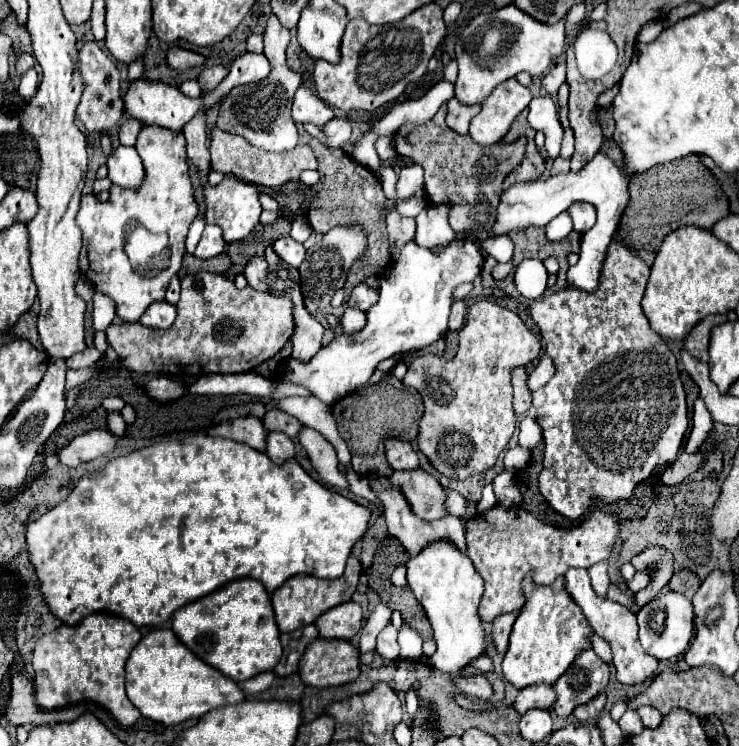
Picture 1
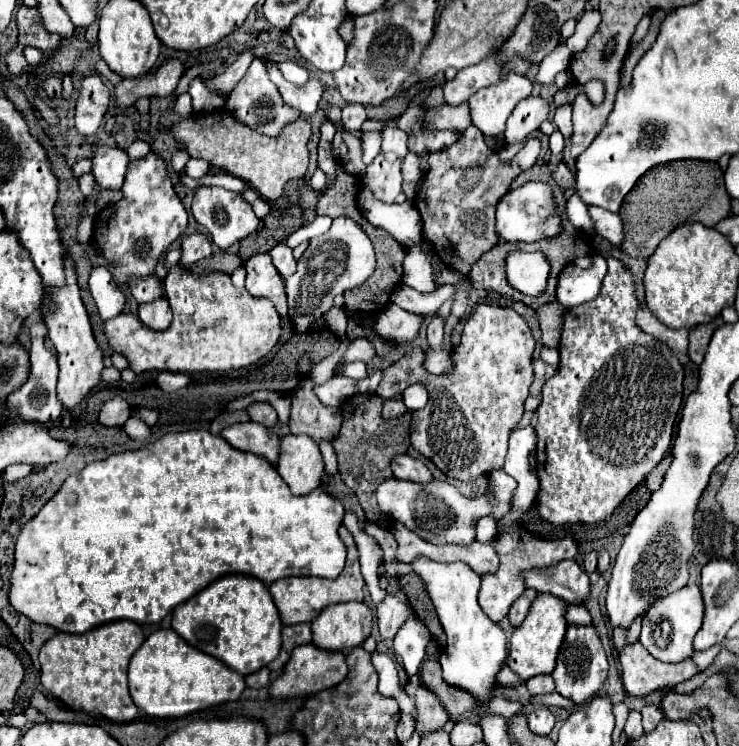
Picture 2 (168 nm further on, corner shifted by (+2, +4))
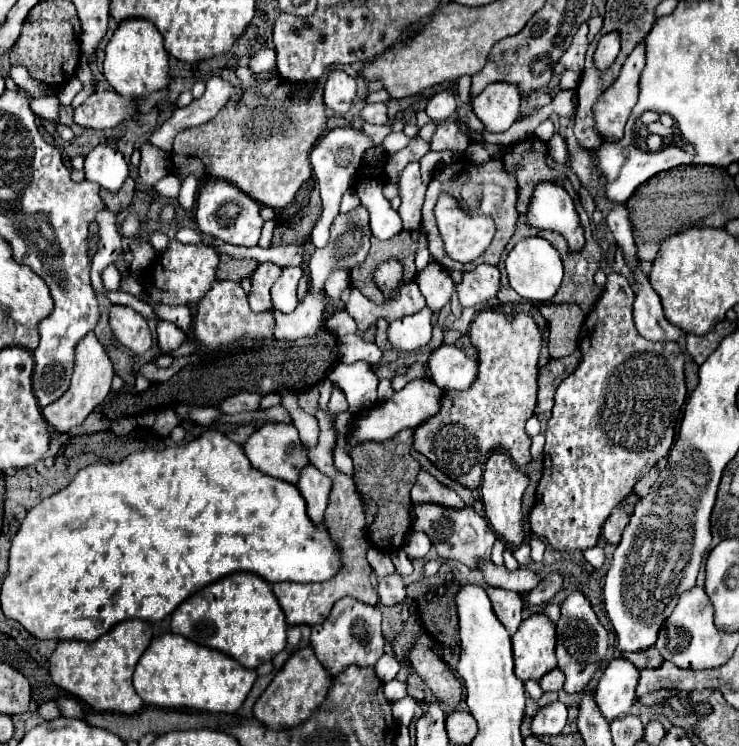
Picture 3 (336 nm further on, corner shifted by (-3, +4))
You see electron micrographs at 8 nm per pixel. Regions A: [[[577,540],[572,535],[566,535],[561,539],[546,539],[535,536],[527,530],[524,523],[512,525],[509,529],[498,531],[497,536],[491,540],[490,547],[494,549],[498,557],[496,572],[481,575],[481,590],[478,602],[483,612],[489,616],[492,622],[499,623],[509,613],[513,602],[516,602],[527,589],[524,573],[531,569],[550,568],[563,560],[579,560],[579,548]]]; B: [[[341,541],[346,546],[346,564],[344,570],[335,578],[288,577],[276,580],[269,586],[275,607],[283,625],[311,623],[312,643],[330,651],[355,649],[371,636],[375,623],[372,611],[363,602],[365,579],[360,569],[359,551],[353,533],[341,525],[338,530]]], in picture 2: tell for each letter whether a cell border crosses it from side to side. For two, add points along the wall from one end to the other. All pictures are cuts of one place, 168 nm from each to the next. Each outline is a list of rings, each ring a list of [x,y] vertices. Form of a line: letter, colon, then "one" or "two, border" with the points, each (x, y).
A: one
B: two, border (362, 601), (351, 600), (331, 603), (311, 623)

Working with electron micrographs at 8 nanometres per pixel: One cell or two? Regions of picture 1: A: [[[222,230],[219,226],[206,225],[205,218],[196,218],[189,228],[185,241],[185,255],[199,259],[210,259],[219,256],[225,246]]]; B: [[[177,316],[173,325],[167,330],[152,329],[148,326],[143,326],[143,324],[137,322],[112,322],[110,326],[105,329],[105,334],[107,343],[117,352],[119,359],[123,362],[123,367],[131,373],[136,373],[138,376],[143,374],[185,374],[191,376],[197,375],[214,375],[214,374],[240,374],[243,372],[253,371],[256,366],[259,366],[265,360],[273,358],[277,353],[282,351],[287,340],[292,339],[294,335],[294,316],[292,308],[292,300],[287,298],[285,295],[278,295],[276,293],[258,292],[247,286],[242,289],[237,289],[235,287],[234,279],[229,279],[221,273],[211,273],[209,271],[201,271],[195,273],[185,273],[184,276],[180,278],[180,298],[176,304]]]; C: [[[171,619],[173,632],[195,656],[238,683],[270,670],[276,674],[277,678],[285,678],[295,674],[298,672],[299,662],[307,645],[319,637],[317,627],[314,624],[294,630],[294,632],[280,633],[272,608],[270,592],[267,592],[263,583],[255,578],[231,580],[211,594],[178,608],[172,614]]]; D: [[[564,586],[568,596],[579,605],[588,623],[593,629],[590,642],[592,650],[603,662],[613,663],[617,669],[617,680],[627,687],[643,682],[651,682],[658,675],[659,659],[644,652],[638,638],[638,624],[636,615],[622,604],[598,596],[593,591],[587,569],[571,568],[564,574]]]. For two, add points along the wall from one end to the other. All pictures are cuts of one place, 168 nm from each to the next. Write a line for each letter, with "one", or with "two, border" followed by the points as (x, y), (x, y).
A: two, border (205, 224), (199, 239), (192, 254)
B: one
C: two, border (280, 633), (279, 641), (282, 652), (272, 670)
D: two, border (593, 633), (599, 635), (608, 644), (612, 662)

